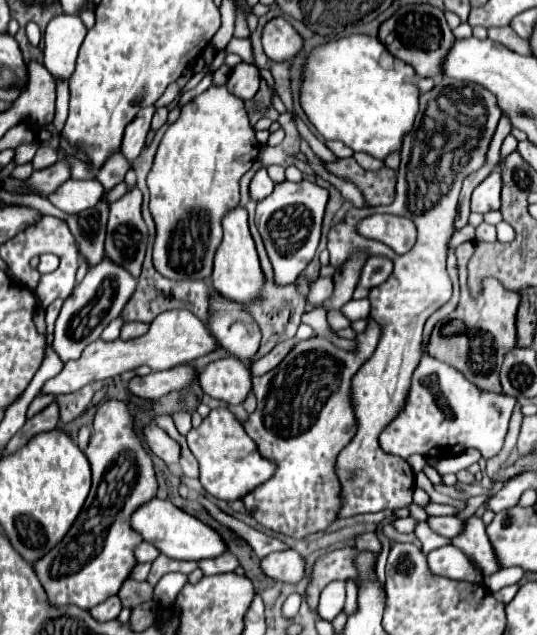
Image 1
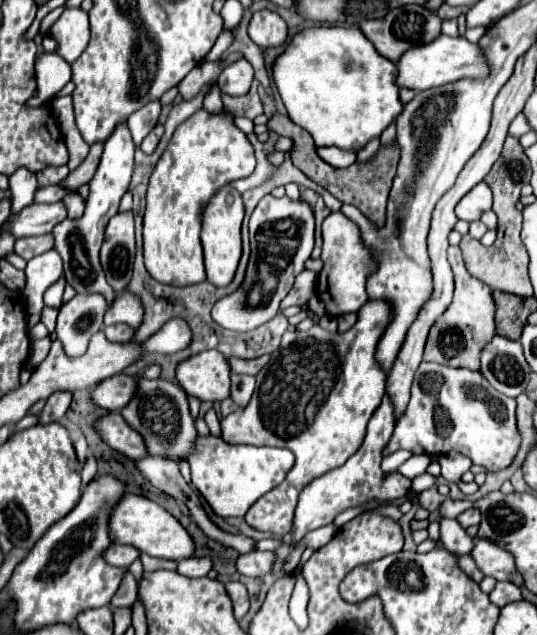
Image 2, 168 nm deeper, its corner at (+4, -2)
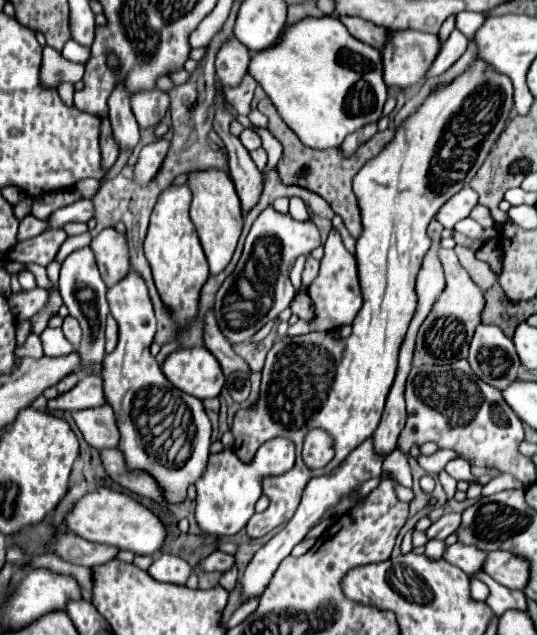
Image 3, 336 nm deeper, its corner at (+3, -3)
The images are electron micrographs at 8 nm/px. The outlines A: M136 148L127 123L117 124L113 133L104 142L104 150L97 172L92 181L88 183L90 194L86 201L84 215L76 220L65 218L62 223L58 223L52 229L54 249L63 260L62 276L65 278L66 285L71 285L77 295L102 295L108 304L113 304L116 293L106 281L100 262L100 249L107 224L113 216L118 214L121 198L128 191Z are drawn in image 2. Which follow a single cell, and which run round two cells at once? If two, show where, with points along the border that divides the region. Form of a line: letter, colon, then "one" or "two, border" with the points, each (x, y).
A: one

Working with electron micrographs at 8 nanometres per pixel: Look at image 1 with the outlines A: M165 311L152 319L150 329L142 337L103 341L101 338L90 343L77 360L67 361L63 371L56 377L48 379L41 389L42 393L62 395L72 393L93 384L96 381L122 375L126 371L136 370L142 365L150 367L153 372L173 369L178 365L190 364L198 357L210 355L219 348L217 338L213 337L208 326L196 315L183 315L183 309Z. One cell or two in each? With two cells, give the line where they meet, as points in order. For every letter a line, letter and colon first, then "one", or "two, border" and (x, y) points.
A: one

